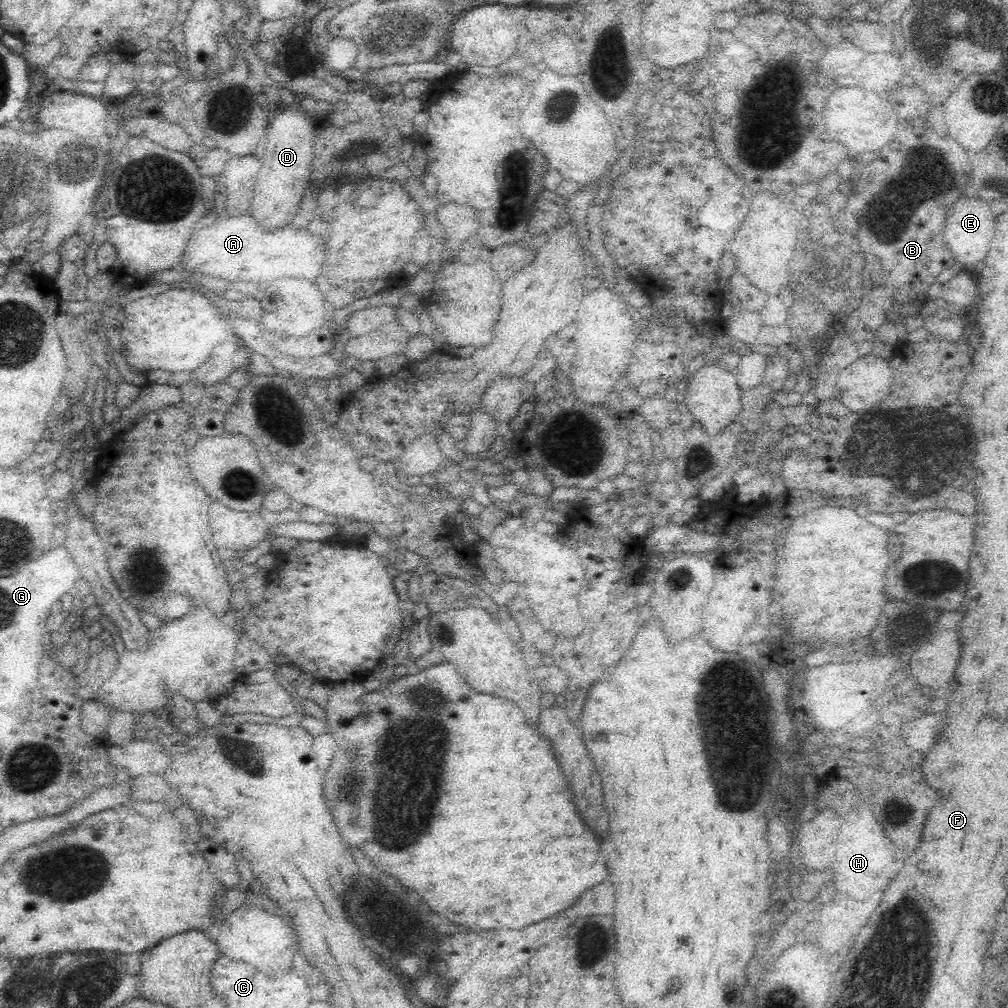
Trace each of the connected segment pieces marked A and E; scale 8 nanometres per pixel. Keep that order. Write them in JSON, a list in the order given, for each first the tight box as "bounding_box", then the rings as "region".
[{"bounding_box":[184,216,324,282],"region":[[[236,216],[214,222],[208,228],[200,228],[184,252],[186,268],[190,272],[204,272],[224,280],[244,280],[244,282],[262,282],[274,280],[278,276],[308,276],[314,280],[320,274],[320,260],[324,258],[324,248],[318,236],[312,236],[306,228],[298,232],[290,228],[264,230],[256,224],[252,216]]]},{"bounding_box":[944,196,996,272],"region":[[[964,196],[948,208],[948,216],[944,222],[945,246],[952,251],[955,263],[962,272],[970,272],[986,260],[990,250],[990,240],[994,238],[994,226],[996,220],[992,212],[975,196]]]}]

